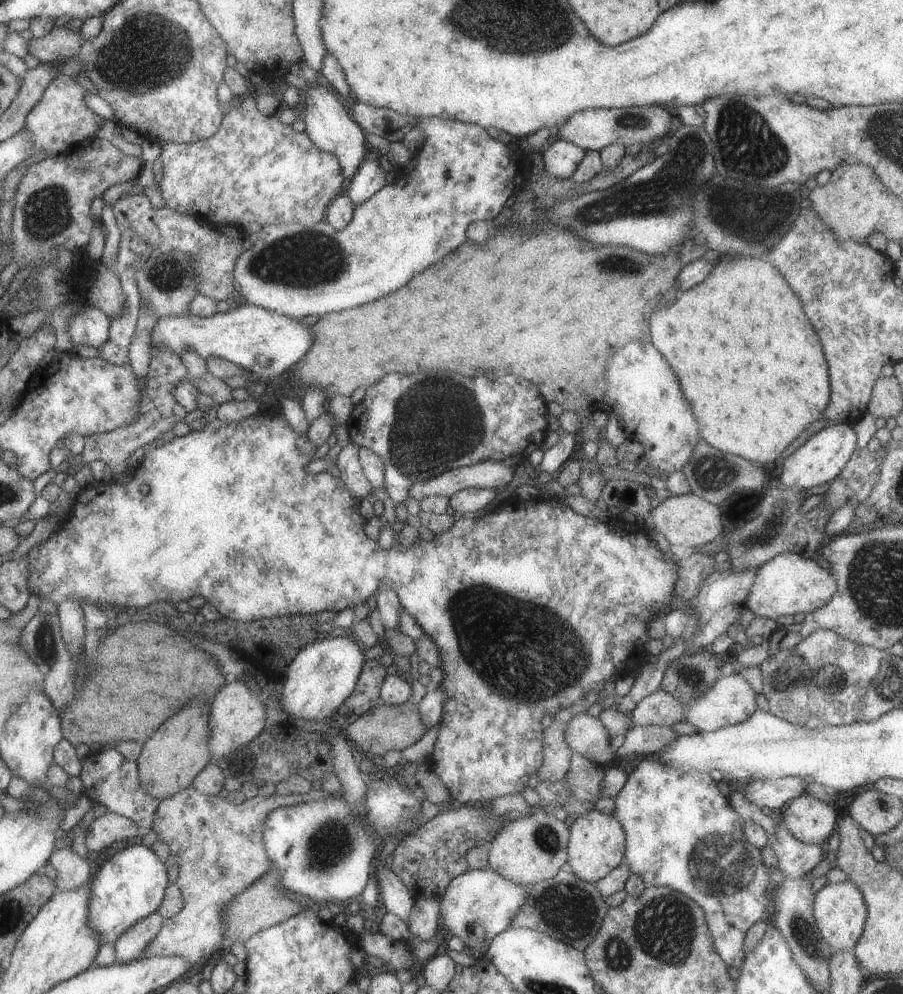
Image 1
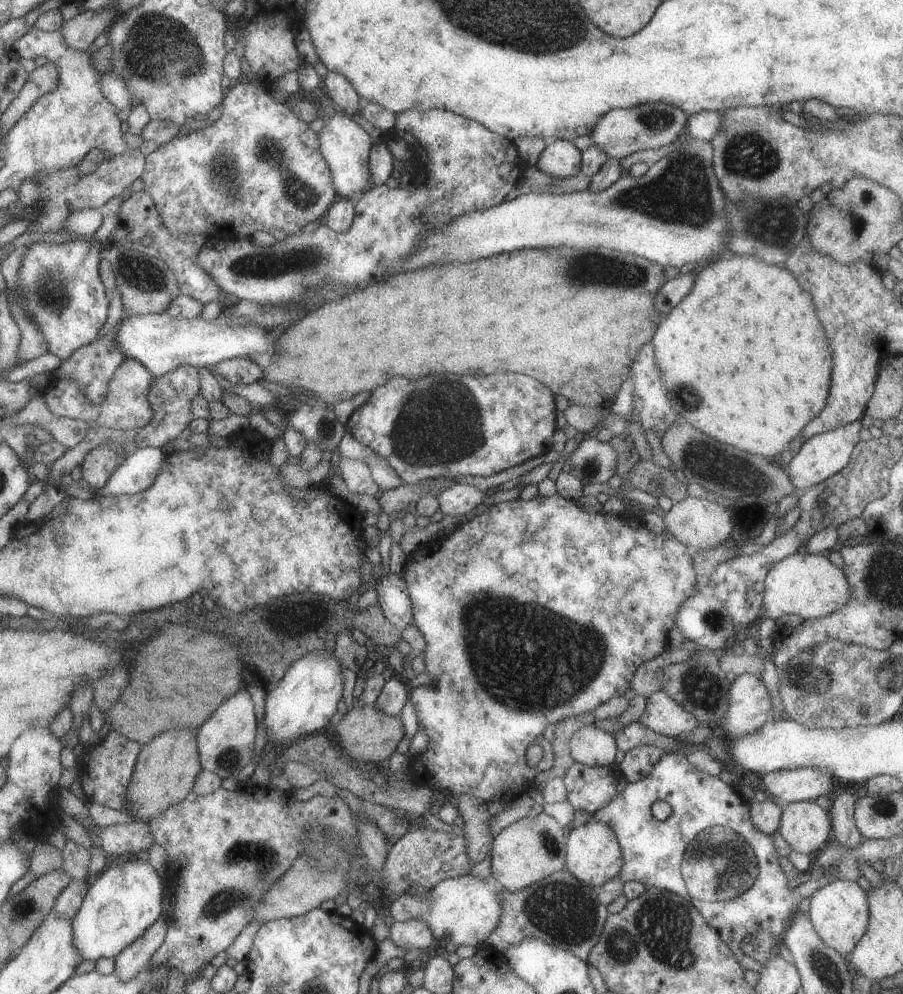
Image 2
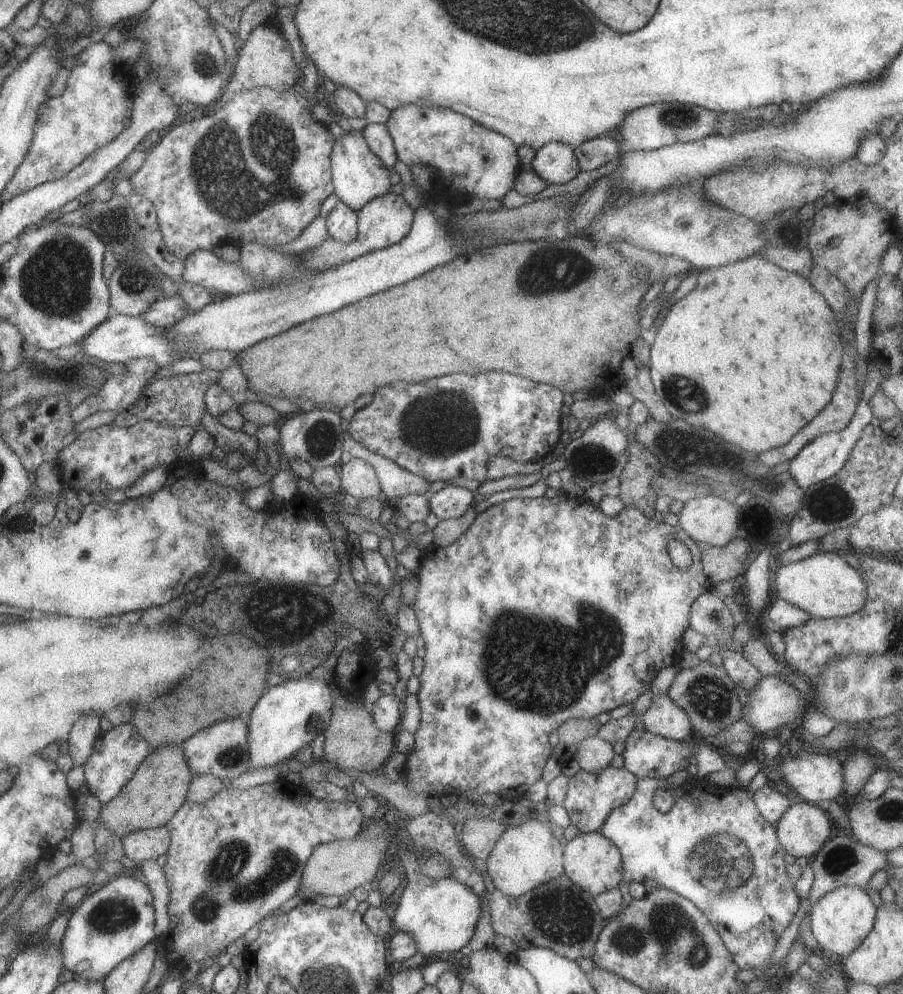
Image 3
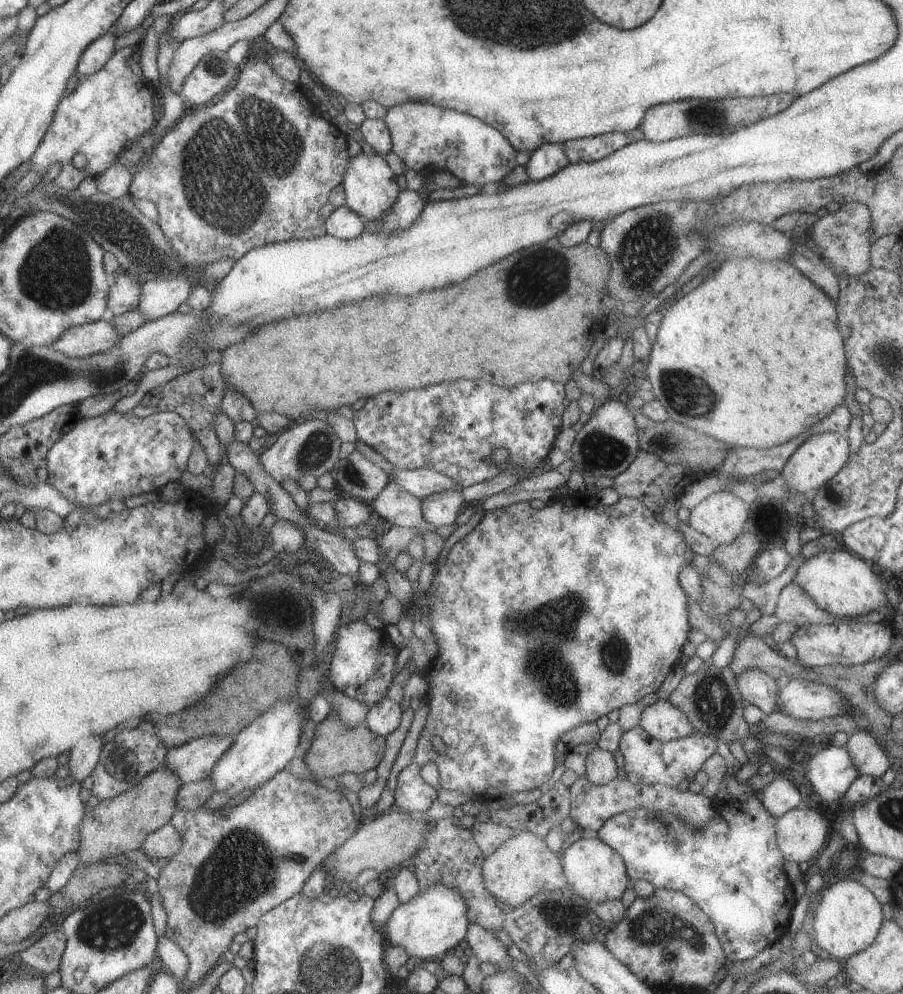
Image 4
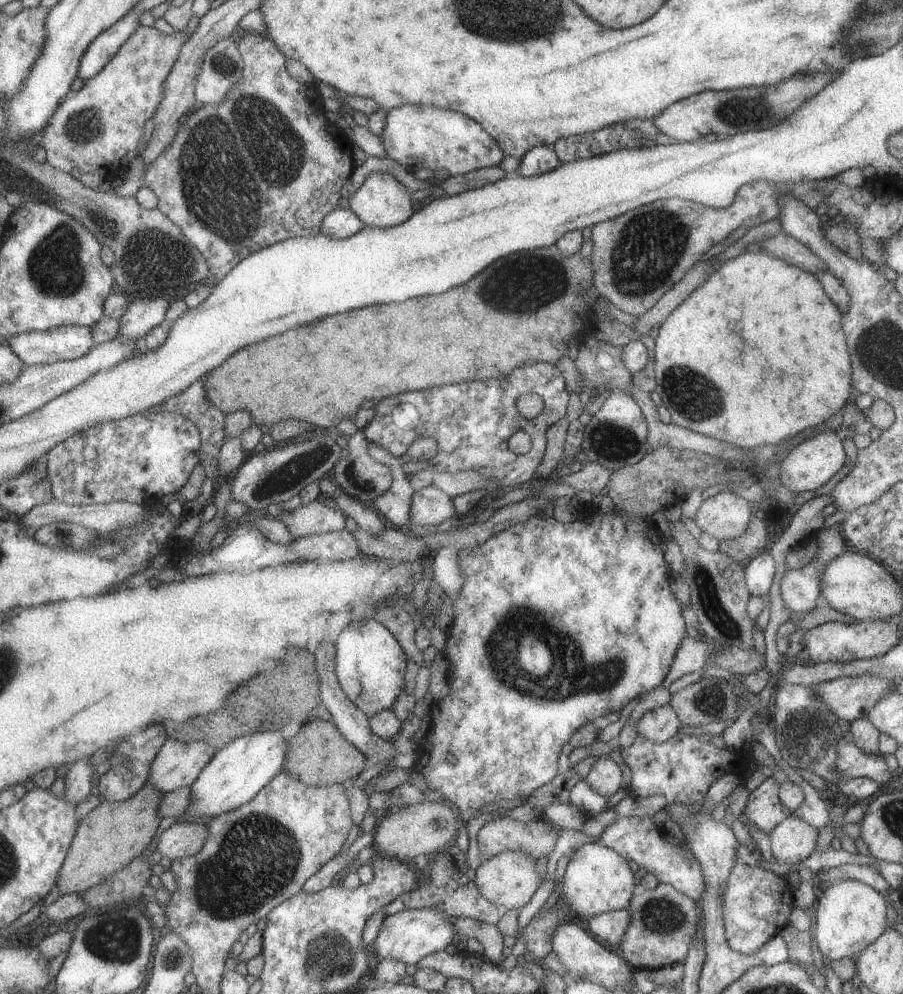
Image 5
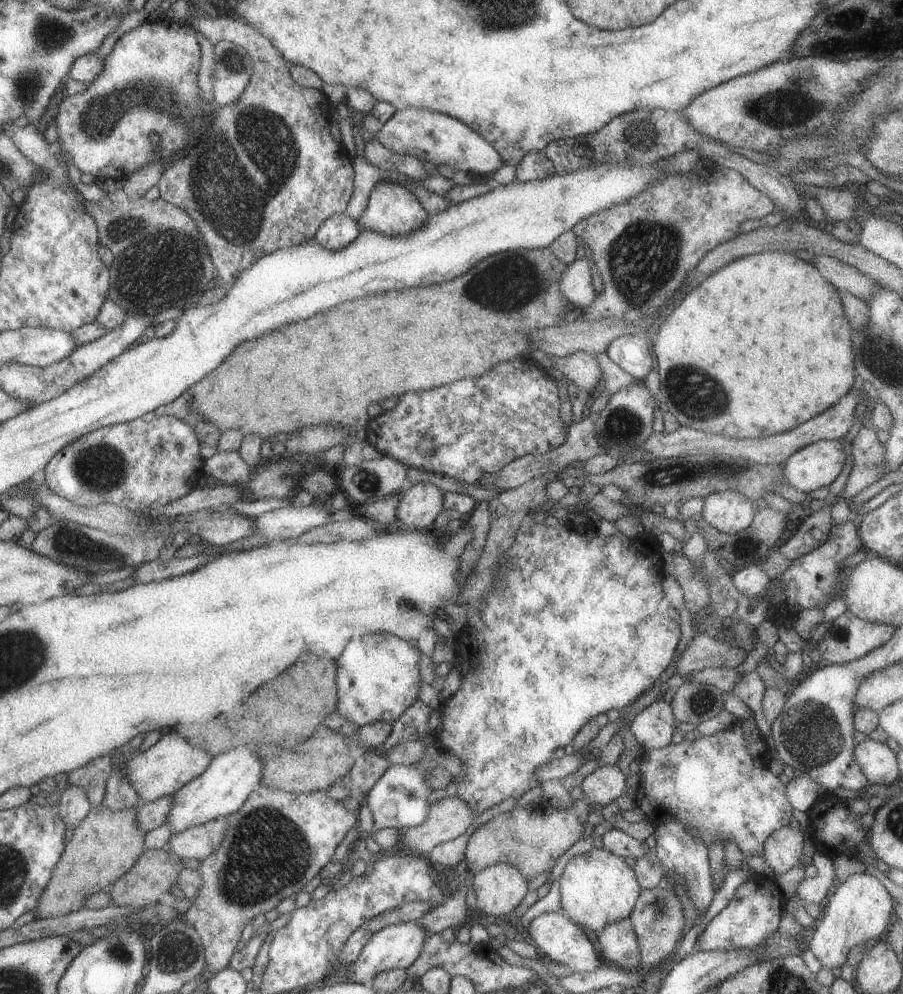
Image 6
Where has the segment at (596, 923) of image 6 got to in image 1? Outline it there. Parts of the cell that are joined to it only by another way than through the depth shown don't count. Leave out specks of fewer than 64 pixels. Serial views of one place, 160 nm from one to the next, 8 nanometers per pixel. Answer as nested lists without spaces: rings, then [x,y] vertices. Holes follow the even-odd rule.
[[[595,809],[577,816],[568,828],[568,836],[566,862],[571,867],[571,873],[581,881],[596,884],[625,858],[625,834],[621,824],[611,814]]]

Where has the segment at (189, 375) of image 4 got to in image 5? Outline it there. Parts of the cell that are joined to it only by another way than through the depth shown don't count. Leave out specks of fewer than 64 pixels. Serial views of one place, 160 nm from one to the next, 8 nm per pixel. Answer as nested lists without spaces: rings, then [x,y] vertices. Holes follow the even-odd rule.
[[[201,375],[195,382],[192,382],[183,392],[172,396],[171,398],[165,399],[160,405],[152,406],[148,408],[149,411],[157,412],[159,410],[171,411],[185,418],[188,418],[195,426],[200,434],[200,449],[198,452],[199,462],[198,464],[204,468],[204,473],[206,474],[203,484],[197,490],[196,501],[202,507],[206,506],[205,501],[211,496],[213,492],[213,481],[217,477],[218,470],[216,469],[216,458],[224,443],[224,417],[225,415],[217,408],[214,407],[204,395],[204,378],[206,375]]]

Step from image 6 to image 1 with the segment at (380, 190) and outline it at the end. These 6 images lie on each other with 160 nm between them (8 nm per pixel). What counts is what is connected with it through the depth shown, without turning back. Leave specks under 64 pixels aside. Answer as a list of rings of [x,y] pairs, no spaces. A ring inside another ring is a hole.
[[[322,80],[317,84],[309,85],[303,93],[305,110],[300,113],[299,118],[305,124],[304,132],[307,138],[319,150],[333,154],[340,165],[341,174],[346,181],[350,180],[367,155],[366,134],[350,117],[348,107]]]

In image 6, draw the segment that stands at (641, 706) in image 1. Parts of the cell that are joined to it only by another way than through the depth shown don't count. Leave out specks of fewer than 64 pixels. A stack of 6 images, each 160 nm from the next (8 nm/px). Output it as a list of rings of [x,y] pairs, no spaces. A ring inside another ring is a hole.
[[[659,698],[648,707],[635,712],[636,715],[628,722],[627,728],[637,745],[647,749],[659,749],[670,744],[673,730],[679,728],[670,704]]]

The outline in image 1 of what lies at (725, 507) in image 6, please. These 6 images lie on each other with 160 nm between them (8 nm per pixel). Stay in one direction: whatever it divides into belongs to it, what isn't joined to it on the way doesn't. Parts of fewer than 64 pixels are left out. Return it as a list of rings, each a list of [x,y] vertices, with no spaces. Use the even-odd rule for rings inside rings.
[[[687,493],[683,496],[669,496],[650,510],[655,529],[665,538],[669,545],[699,548],[715,541],[723,534],[721,518],[717,505],[713,505],[697,496]]]

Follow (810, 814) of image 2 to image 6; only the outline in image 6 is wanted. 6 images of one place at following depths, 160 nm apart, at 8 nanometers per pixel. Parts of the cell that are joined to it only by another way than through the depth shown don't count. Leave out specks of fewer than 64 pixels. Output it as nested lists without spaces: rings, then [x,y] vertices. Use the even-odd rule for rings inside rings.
[[[790,826],[773,831],[764,842],[762,857],[775,876],[798,866],[801,847],[807,834],[793,830]]]

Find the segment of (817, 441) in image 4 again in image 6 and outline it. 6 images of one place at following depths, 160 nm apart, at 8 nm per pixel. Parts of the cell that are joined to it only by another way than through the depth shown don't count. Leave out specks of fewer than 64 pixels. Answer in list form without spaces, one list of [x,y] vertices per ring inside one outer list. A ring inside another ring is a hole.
[[[823,439],[790,454],[783,466],[789,486],[804,493],[829,486],[845,464],[840,439]]]

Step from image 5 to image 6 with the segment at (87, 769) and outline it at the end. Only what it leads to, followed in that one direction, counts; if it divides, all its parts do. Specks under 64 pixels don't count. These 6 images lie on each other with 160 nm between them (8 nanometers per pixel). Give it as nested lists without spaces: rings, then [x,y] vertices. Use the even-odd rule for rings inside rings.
[[[69,785],[59,795],[56,809],[65,826],[77,826],[89,812],[90,804],[83,790]]]

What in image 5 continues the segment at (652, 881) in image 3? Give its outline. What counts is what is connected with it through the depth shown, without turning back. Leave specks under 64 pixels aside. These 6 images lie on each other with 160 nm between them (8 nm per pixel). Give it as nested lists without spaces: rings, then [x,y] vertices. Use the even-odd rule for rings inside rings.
[[[618,816],[610,825],[606,826],[598,843],[614,850],[627,862],[635,862],[637,866],[645,868],[647,873],[651,873],[659,883],[667,883],[675,890],[686,894],[695,902],[699,902],[704,884],[702,870],[697,859],[691,852],[683,853],[678,845],[668,844],[661,840],[660,829],[651,823],[649,817],[623,817]],[[740,844],[736,851],[736,861],[729,871],[722,891],[722,921],[724,924],[724,935],[727,944],[738,953],[750,955],[758,948],[761,948],[771,937],[774,937],[780,930],[789,923],[789,914],[794,904],[793,888],[782,875],[776,876],[770,871],[759,867],[759,861],[763,860],[757,845],[753,850]]]

